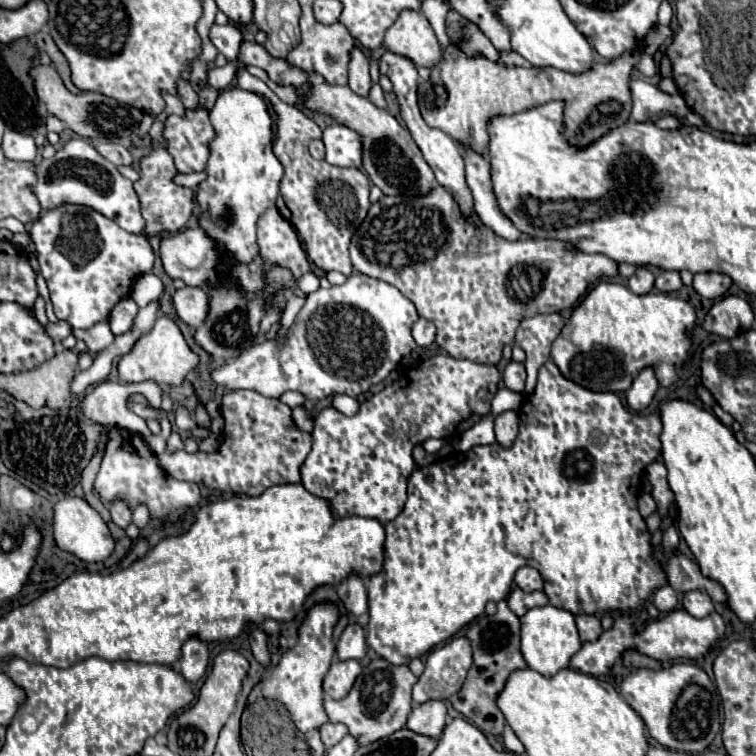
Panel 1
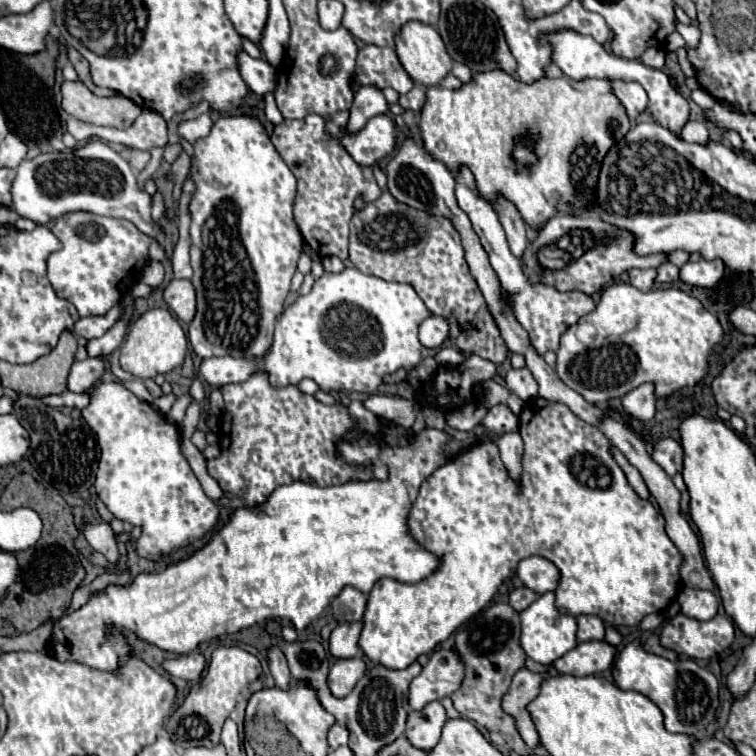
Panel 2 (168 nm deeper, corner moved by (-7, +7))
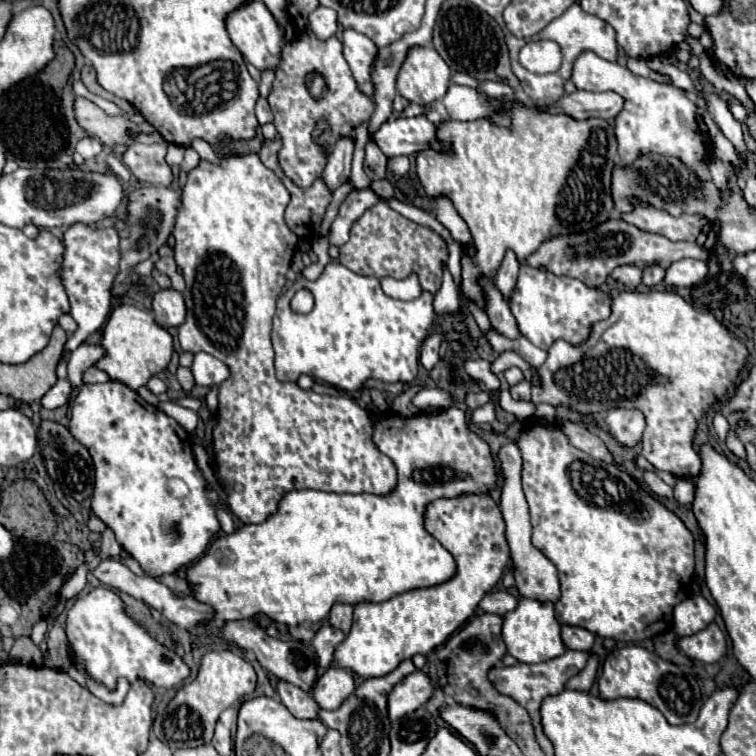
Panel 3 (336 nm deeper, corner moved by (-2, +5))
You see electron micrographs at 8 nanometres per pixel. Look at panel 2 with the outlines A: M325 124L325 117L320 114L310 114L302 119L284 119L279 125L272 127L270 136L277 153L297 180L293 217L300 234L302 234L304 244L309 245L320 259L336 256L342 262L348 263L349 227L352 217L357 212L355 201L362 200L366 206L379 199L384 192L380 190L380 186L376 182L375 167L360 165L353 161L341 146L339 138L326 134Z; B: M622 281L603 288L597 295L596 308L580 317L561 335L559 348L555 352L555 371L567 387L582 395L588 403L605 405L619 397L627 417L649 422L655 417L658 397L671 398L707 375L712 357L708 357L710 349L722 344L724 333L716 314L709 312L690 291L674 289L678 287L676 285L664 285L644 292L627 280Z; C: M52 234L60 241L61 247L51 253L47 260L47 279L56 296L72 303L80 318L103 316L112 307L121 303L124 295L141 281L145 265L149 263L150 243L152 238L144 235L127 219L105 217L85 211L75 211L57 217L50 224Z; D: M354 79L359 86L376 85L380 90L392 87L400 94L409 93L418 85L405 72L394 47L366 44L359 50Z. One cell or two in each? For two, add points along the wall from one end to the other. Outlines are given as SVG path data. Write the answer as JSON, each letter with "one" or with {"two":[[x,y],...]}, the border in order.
{"A":"one","B":{"two":[[620,397],[639,384],[648,381],[654,385],[654,392],[657,397]]},"C":"one","D":"one"}

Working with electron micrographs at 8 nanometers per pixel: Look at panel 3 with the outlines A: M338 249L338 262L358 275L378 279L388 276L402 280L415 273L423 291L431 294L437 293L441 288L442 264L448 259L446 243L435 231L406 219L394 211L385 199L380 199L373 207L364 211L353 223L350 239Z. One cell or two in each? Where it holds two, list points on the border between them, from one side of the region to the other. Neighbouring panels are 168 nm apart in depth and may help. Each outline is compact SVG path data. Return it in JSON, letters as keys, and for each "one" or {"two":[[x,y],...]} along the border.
{"A":"one"}

